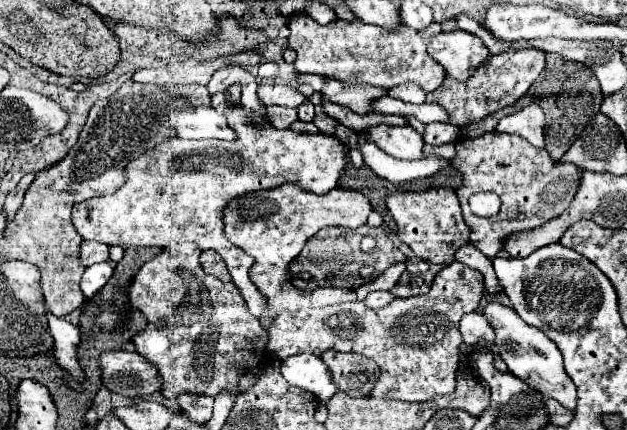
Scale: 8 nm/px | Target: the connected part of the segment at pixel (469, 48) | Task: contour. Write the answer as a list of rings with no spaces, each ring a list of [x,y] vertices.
[[[466,31],[438,33],[428,45],[428,53],[446,69],[450,77],[458,81],[466,81],[490,55],[486,45],[476,35]]]

